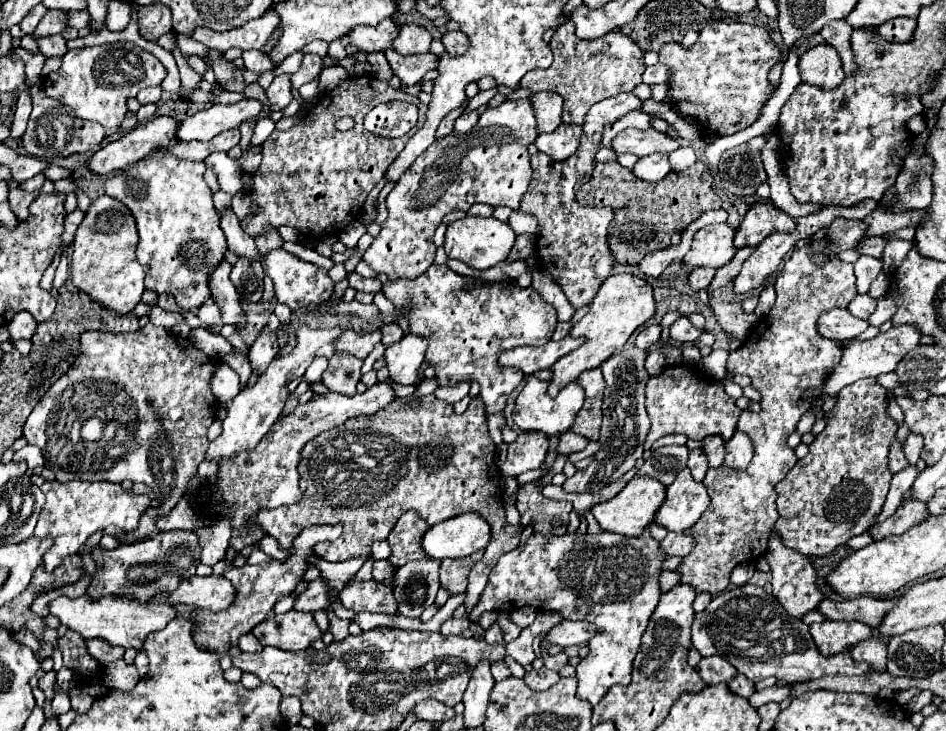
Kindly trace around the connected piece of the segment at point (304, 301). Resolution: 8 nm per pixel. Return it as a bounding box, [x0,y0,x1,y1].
[265,249,333,311]

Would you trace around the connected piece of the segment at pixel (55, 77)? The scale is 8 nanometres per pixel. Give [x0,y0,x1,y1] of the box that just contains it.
[43,43,165,135]

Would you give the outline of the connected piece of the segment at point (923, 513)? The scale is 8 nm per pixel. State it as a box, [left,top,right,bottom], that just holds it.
[871,501,929,539]

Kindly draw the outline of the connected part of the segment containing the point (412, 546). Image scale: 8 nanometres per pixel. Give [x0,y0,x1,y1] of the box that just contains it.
[387,511,427,567]

